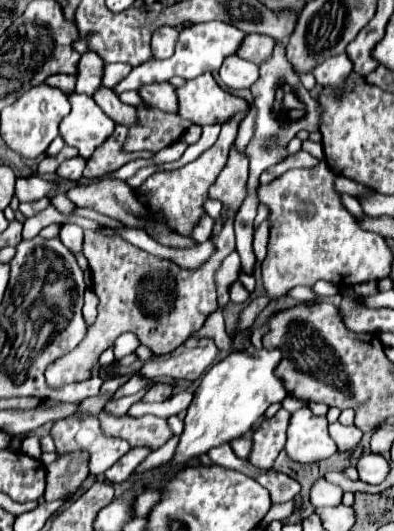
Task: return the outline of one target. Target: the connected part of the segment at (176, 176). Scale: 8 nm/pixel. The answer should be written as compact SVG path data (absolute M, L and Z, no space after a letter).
M237 114L235 118L231 118L229 122L225 122L221 126L221 134L217 138L217 142L205 150L197 160L185 164L183 168L177 170L163 170L163 172L155 172L151 174L139 188L133 190L133 196L153 214L157 214L157 218L173 232L181 234L181 236L191 236L193 228L199 224L201 216L207 214L203 204L209 200L209 188L213 186L213 182L217 180L221 168L227 164L227 156L229 156L229 148L237 138L237 128L239 122L243 120L245 114Z

